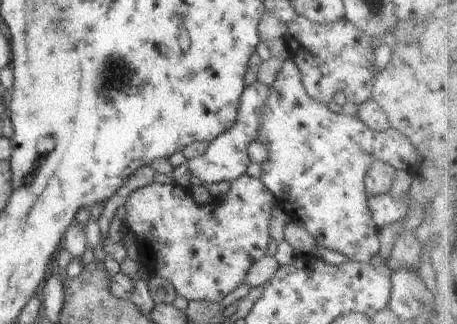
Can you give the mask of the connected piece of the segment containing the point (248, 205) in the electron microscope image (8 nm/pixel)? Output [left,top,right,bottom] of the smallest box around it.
[122,175,280,302]

